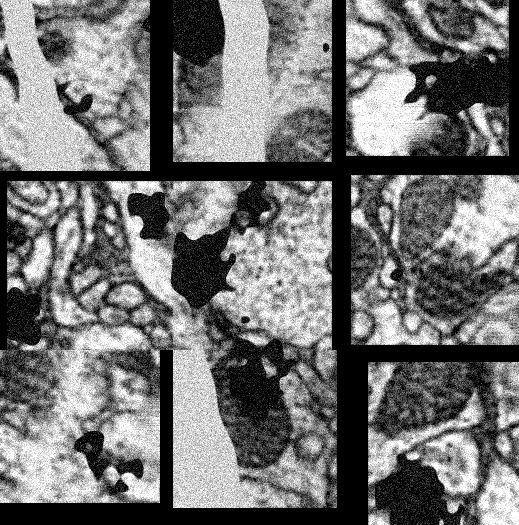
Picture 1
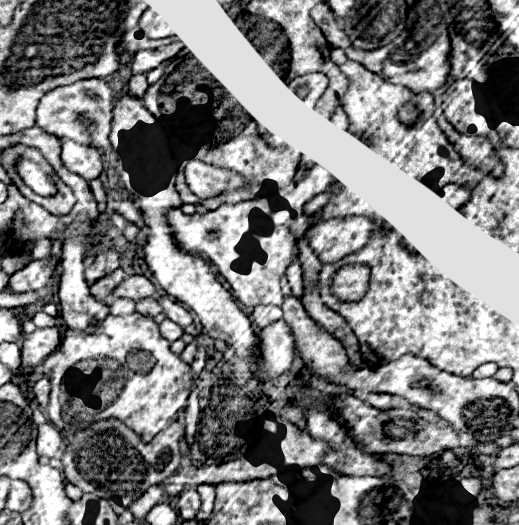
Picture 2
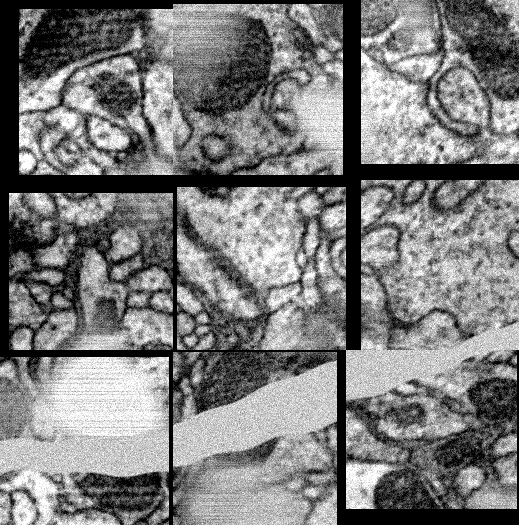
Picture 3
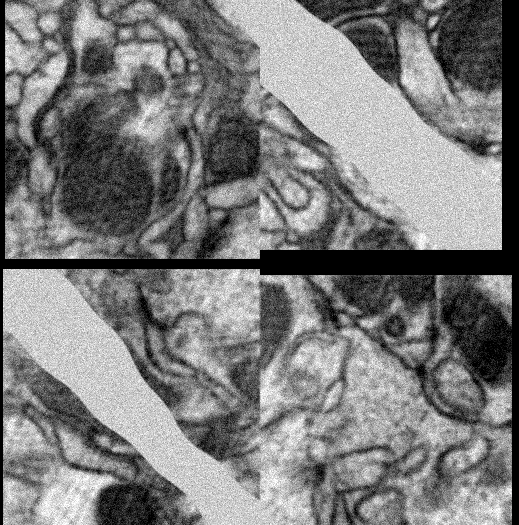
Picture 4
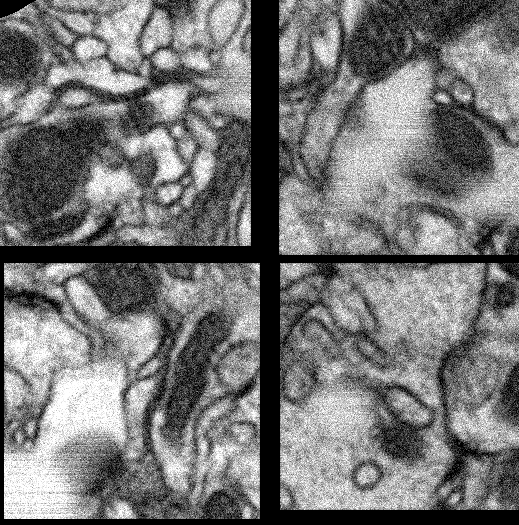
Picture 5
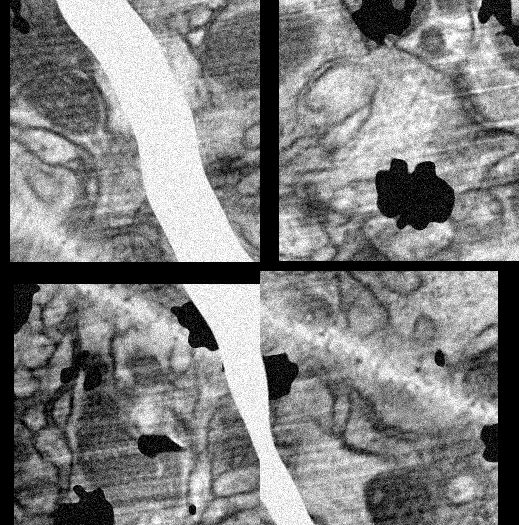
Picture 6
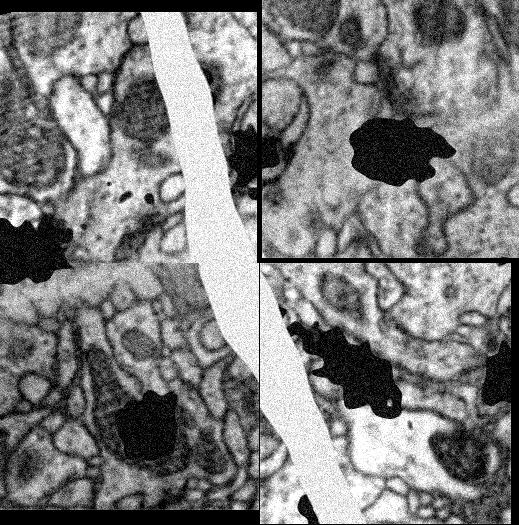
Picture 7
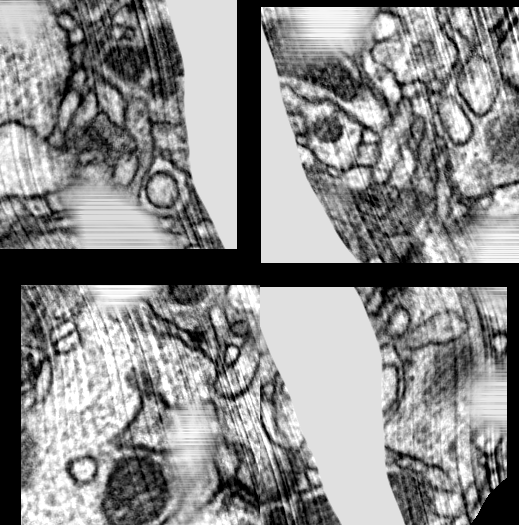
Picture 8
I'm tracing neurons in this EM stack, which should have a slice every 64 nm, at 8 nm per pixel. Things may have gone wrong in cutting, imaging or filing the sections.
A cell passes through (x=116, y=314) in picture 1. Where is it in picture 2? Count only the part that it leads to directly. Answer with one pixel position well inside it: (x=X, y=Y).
(x=121, y=307)

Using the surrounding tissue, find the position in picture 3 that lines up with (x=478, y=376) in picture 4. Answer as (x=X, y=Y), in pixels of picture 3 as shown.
(x=486, y=84)

